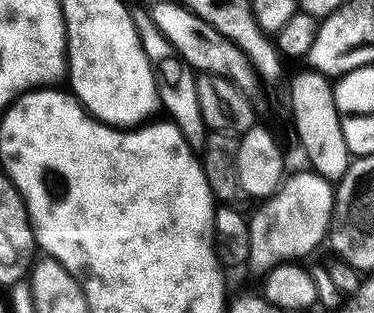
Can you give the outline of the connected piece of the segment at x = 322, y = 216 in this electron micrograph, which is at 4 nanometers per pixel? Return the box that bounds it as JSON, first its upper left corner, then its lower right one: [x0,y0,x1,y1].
[247,172,335,276]

